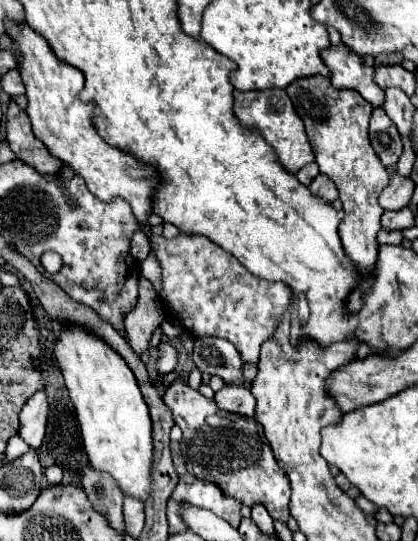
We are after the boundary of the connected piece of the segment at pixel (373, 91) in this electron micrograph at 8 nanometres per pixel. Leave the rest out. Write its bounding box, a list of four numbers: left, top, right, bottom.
[320,46,384,108]

